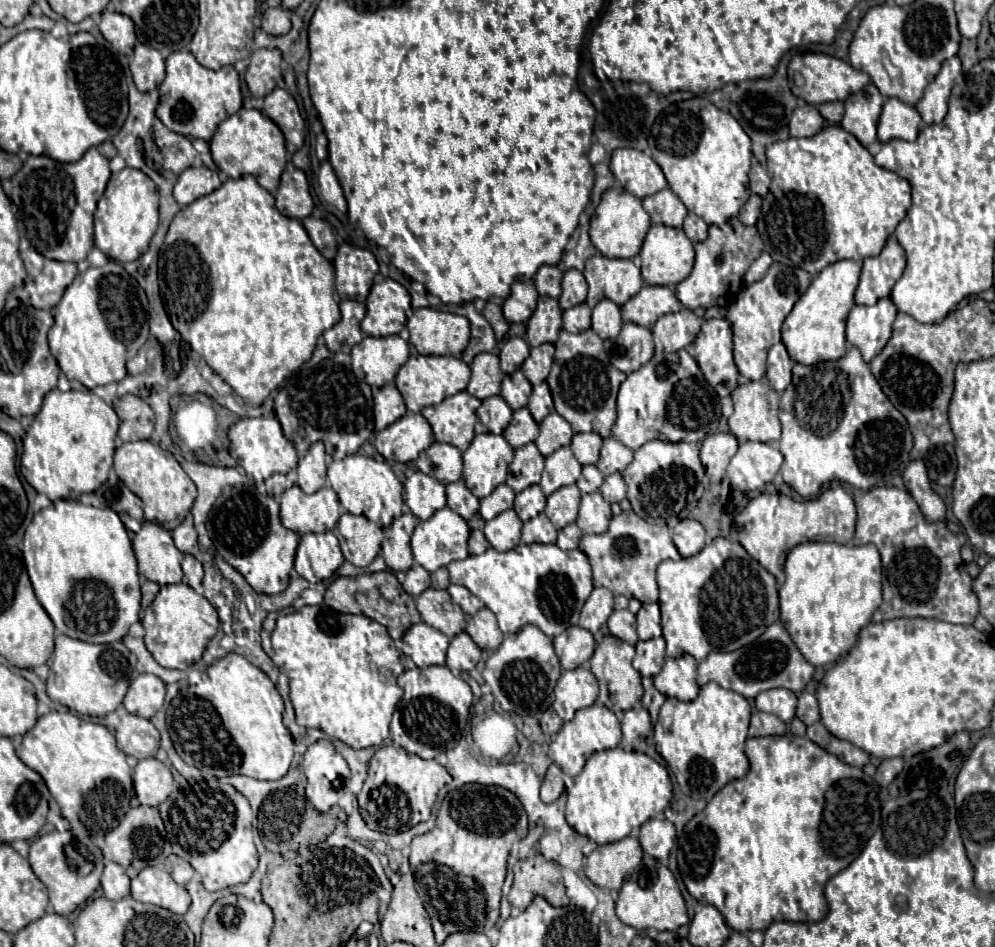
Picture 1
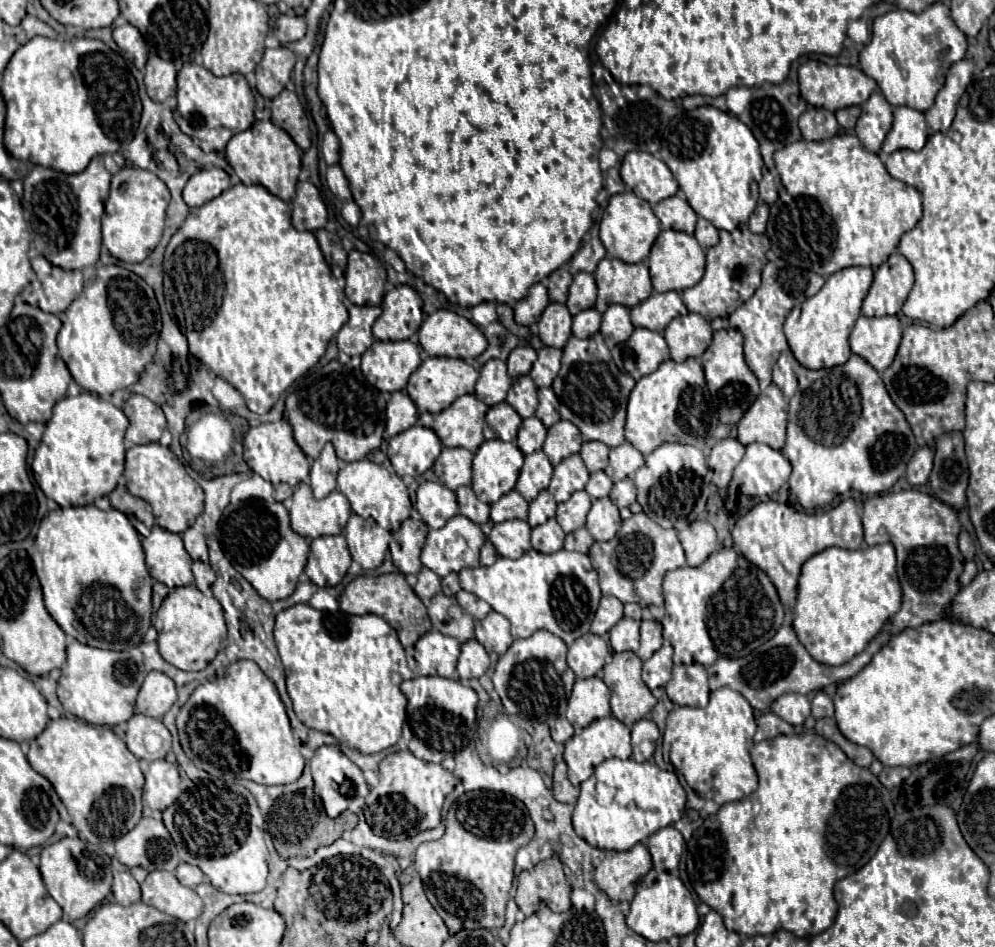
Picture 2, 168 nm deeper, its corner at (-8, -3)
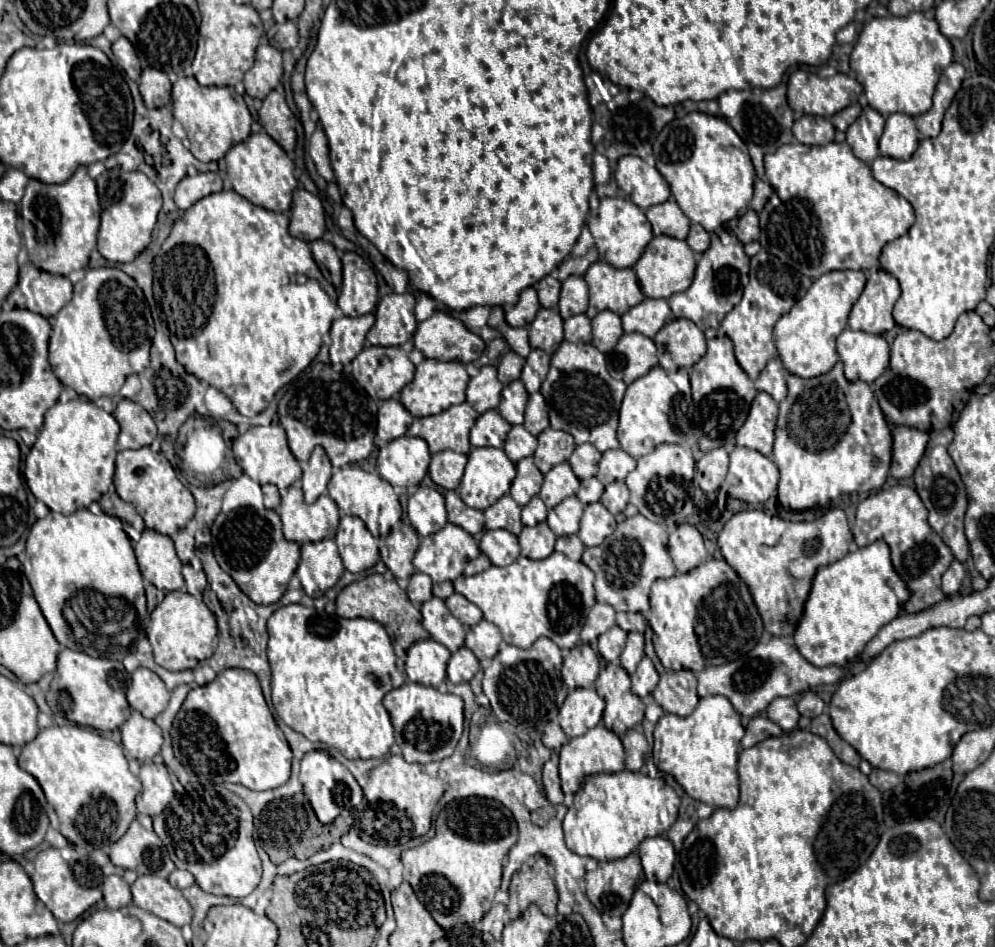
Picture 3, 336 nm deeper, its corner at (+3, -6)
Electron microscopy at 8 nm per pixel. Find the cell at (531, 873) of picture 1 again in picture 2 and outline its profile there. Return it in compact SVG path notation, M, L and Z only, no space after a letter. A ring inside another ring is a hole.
M557 855L539 861L533 869L521 871L515 903L525 915L533 915L541 903L551 911L571 909L571 889L565 883L563 863Z

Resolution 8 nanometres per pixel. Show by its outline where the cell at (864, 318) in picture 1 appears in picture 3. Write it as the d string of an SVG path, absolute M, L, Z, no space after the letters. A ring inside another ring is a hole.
M846 328L838 338L838 356L844 362L848 380L874 382L888 366L888 342L880 334Z

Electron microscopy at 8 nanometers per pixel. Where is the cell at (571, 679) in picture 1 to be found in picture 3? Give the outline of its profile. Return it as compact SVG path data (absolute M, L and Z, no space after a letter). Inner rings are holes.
M574 688L564 700L558 720L566 736L574 738L600 724L602 710L604 700L596 694L594 688Z

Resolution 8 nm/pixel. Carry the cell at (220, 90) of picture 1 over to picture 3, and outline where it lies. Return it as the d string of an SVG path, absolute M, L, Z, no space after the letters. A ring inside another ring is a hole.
M182 76L172 86L174 118L182 124L190 140L190 152L200 162L220 160L230 146L250 136L252 116L240 94L232 86L202 86L194 76Z

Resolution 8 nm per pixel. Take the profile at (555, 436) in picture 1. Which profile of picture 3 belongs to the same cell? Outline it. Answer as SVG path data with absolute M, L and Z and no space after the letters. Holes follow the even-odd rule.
M546 428L538 436L538 448L534 452L534 464L538 466L538 470L542 474L546 474L552 466L566 462L570 458L570 454L574 452L574 448L576 448L574 438L568 432Z

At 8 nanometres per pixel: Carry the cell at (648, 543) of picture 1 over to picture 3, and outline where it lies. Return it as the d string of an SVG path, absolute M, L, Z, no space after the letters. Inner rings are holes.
M640 514L626 518L612 536L600 546L586 548L582 562L596 574L594 588L596 600L610 604L616 612L648 612L650 610L650 586L656 578L668 578L676 574L674 562L668 554L668 530L642 518Z

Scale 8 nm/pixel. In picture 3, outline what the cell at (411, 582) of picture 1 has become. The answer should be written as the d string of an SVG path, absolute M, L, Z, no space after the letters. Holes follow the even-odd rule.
M414 572L410 576L410 584L408 584L408 598L410 602L420 608L422 602L430 600L432 598L432 580L428 574L422 574L422 572Z

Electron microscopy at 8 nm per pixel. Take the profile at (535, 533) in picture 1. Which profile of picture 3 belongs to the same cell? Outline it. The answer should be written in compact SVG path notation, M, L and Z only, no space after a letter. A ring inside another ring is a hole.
M540 522L534 528L524 526L524 530L522 530L522 534L518 538L520 538L520 552L526 558L542 560L542 558L546 558L546 556L550 556L554 552L556 536L548 528L546 522Z

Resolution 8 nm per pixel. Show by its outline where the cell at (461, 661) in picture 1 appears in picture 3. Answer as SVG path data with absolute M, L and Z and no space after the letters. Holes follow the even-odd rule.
M462 646L458 652L452 654L450 662L448 662L448 680L452 684L460 684L460 682L470 682L472 676L480 670L480 662L478 658L472 654L472 650L468 650L466 646Z

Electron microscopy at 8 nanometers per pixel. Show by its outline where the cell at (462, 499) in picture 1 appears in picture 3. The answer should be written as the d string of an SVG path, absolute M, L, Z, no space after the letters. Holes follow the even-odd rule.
M454 490L446 492L446 510L448 510L448 520L464 528L472 536L480 536L480 532L484 530L484 518L482 518L484 512L466 506Z

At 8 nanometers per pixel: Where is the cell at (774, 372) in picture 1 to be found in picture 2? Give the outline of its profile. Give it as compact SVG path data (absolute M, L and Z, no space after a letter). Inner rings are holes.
M787 349L781 353L779 361L773 367L773 383L785 393L785 397L791 397L797 391L797 375L795 375L795 357Z

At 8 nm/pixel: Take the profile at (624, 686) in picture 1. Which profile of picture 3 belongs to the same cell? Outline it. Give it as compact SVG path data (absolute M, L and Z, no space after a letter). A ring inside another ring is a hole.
M608 664L602 668L594 688L604 698L604 724L618 736L624 736L630 728L642 722L644 702L630 692L630 676L618 664Z

